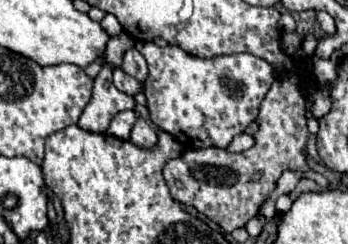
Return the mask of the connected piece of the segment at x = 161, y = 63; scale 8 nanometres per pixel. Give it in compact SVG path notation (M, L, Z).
M136 42L138 52L148 62L148 78L144 84L146 108L150 112L150 120L164 132L170 132L186 150L196 148L228 148L234 136L242 134L256 118L260 102L276 80L276 68L264 58L256 58L252 54L222 54L216 58L196 58L178 46L156 46L154 42Z

